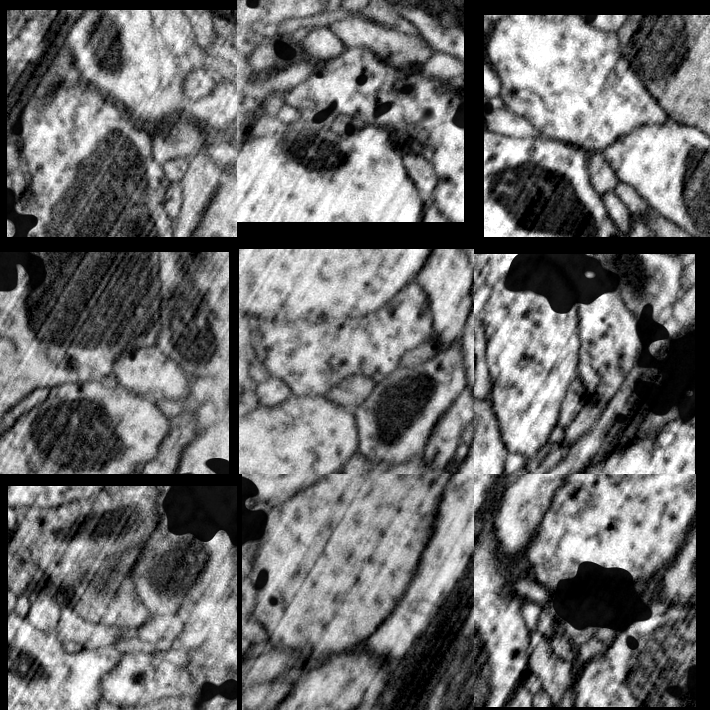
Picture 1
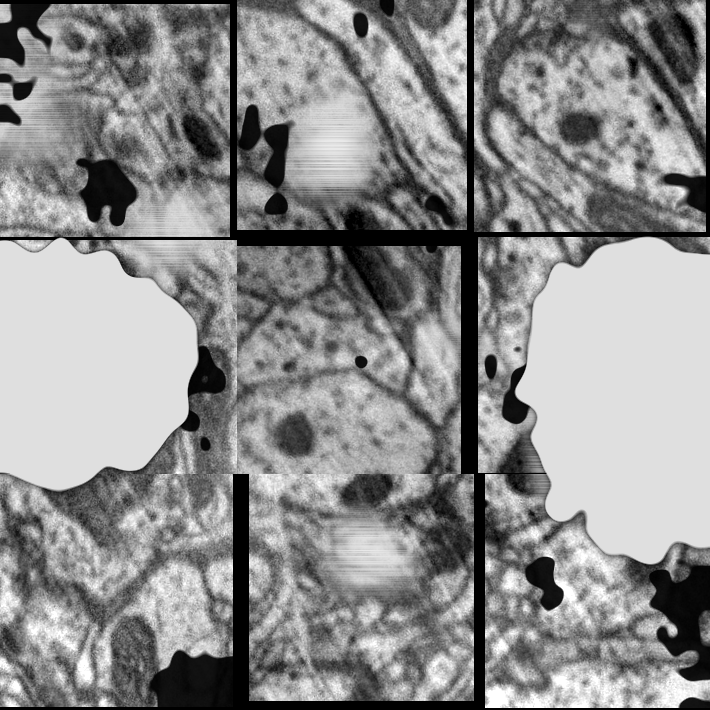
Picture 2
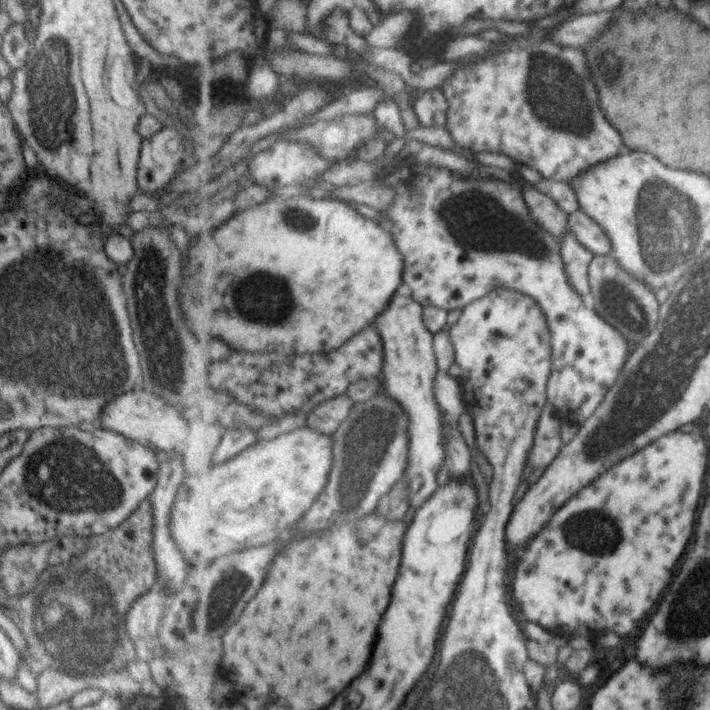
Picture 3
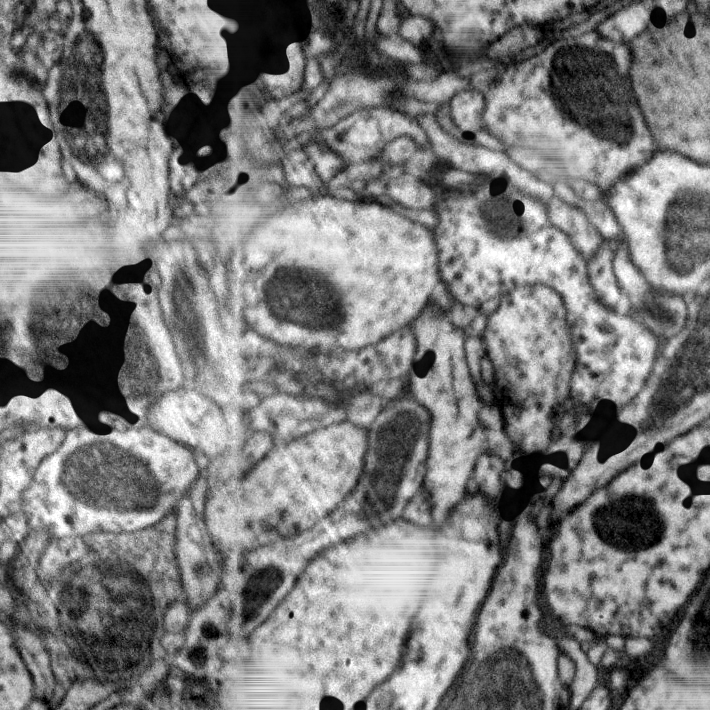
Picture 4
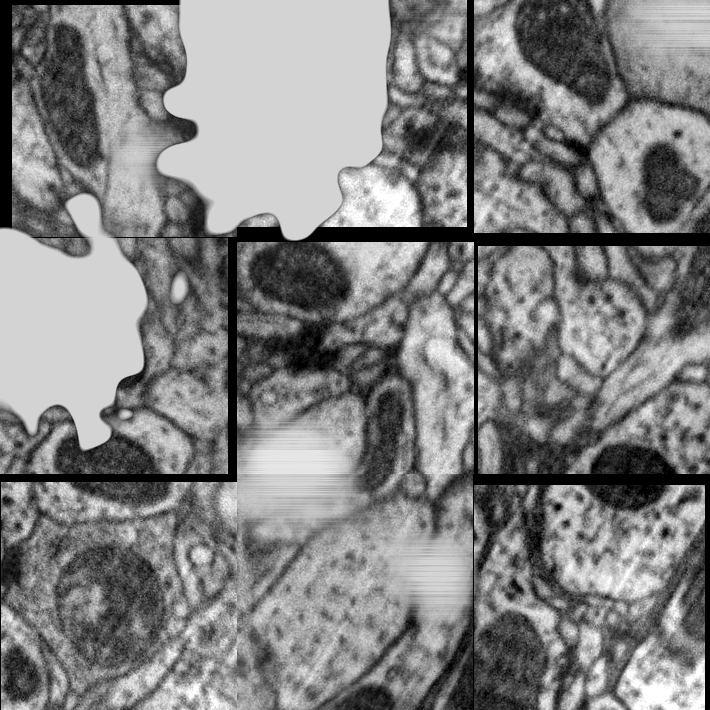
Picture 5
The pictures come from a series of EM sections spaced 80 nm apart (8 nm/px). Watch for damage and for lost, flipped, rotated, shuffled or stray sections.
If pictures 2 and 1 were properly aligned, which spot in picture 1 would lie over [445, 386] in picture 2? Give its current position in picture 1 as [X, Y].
[454, 290]

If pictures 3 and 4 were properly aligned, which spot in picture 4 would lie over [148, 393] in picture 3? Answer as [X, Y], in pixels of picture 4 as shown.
[181, 391]

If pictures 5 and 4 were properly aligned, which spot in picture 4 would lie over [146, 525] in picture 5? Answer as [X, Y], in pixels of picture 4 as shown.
[143, 536]

